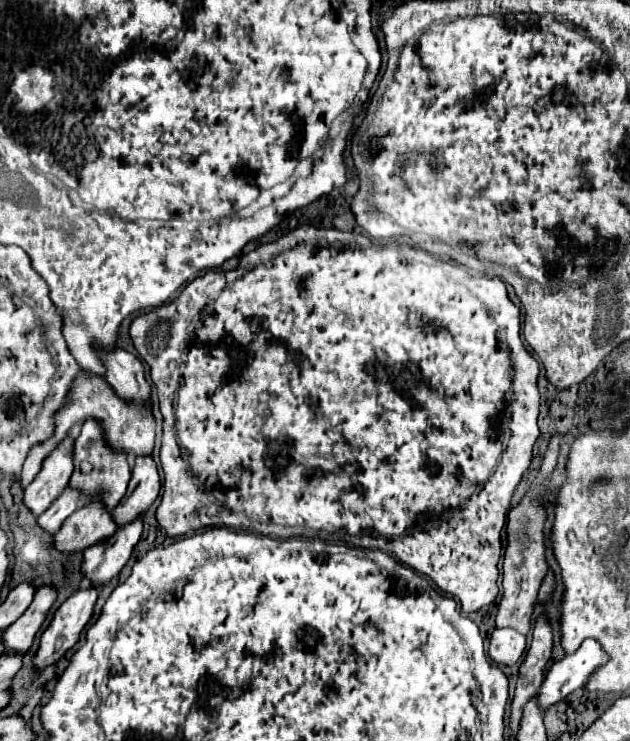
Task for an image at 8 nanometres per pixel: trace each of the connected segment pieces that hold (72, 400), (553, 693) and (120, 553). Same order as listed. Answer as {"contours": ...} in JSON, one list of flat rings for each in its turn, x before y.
{"contours":[[[82,369,70,385,64,407,60,407,54,413,54,433,52,433,52,437,48,437,46,441,36,443,30,449,30,453,24,461,24,467,22,467,22,475,20,475,22,487,26,487,36,477,36,473,40,471,42,459,58,445,58,441,62,441,62,437,66,437,76,423,84,423,88,417,98,419,104,425,106,441,114,449,120,449,120,451,126,451,126,453,132,453,132,455,152,453,152,449,154,449,154,417,152,417,150,405,118,397,118,393,112,389,112,385,106,385,106,381,100,375]],[[586,639,576,653,556,661,548,669,538,689,540,711,546,711,548,707,568,697,572,691,580,689,584,681,590,677,590,673,602,663,606,663,606,655,602,653,600,645,594,639]],[[136,517,134,521,120,525,116,533,110,535,108,539,84,549,82,569,84,575,92,581,92,585,102,585,120,573,120,569,130,559,132,549,138,543,140,535,142,535,142,517]]]}

